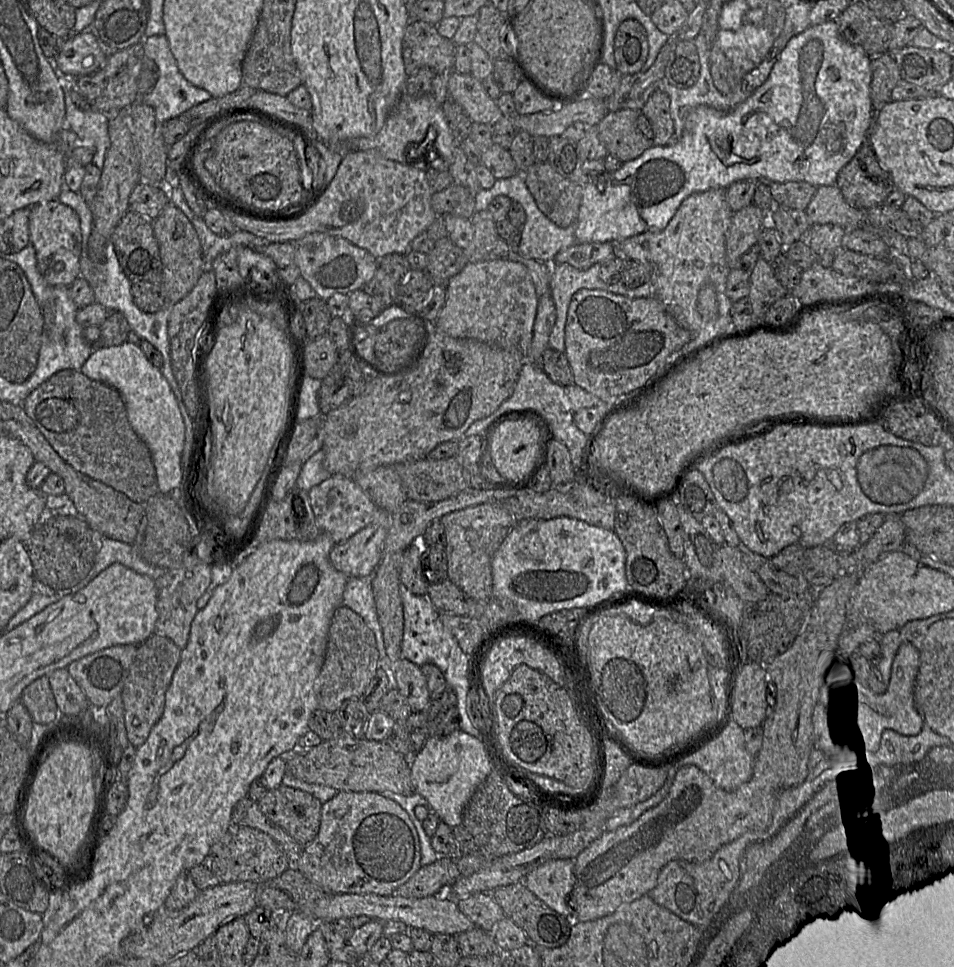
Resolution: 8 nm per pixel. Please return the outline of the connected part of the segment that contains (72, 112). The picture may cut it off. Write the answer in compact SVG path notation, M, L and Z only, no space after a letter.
M62 76L65 102L65 125L63 128L69 128L77 135L75 147L93 148L92 164L101 169L110 146L109 114L95 109L84 111L77 108L70 97L72 79L75 78Z

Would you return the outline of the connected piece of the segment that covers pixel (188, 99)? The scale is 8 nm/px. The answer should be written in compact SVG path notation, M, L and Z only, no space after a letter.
M154 35L154 36L144 38L142 41L142 45L143 45L144 56L152 59L157 65L158 79L157 79L157 82L154 88L149 93L145 95L140 95L139 97L137 93L137 101L141 101L142 103L146 105L151 106L154 109L155 116L158 121L166 122L167 120L171 118L179 117L180 115L182 115L184 112L186 112L190 108L198 104L201 104L207 100L210 100L212 98L209 92L207 92L204 89L194 86L189 81L187 81L185 77L182 75L182 73L180 72L177 66L177 61L175 60L170 50L169 42L166 38L166 35Z

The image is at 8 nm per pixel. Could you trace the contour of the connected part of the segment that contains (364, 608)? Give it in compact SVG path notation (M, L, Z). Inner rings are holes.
M372 576L348 578L342 603L360 615L373 631L382 665L386 661L386 650L372 589Z

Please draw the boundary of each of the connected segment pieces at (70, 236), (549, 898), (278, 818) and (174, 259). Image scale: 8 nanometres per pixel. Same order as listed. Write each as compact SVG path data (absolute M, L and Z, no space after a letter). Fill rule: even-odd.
M57 200L43 202L29 210L30 244L36 252L40 275L50 286L71 286L80 277L82 236L78 215Z
M574 860L546 861L532 870L523 881L548 907L567 918L574 918L574 909L568 902L575 886Z
M281 784L268 790L258 805L267 818L302 846L311 843L319 832L322 803L308 792Z
M171 203L152 221L162 263L161 287L168 305L175 305L194 288L206 269L198 235L185 214Z

